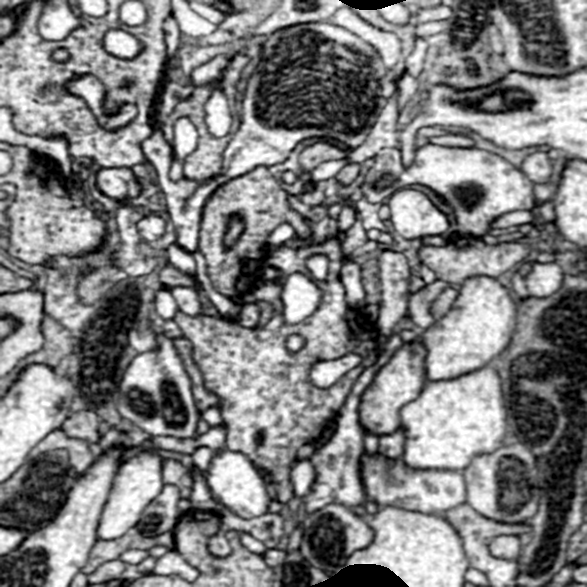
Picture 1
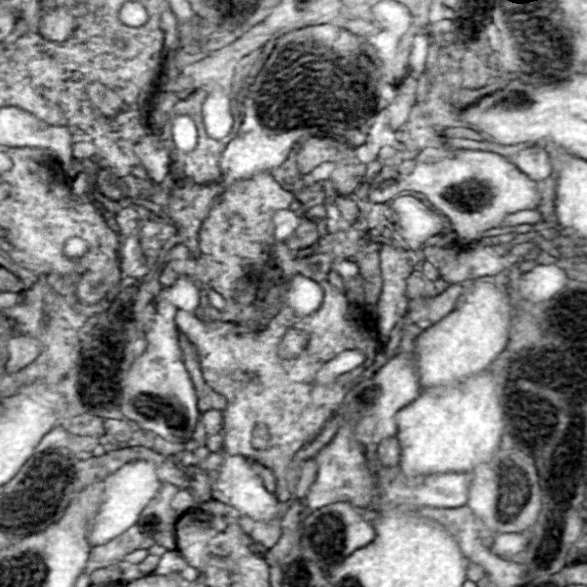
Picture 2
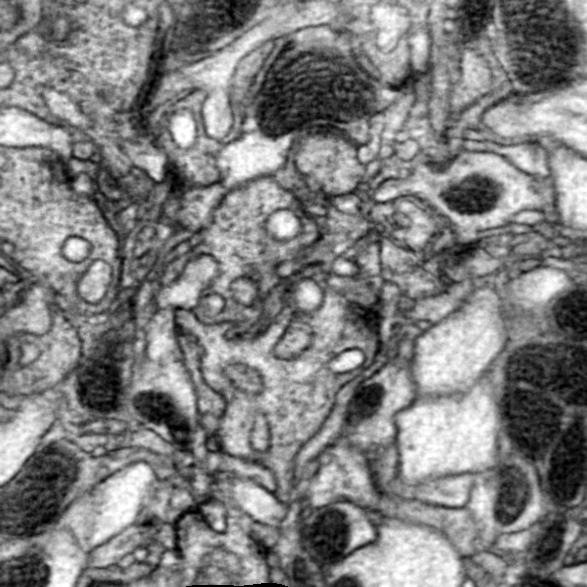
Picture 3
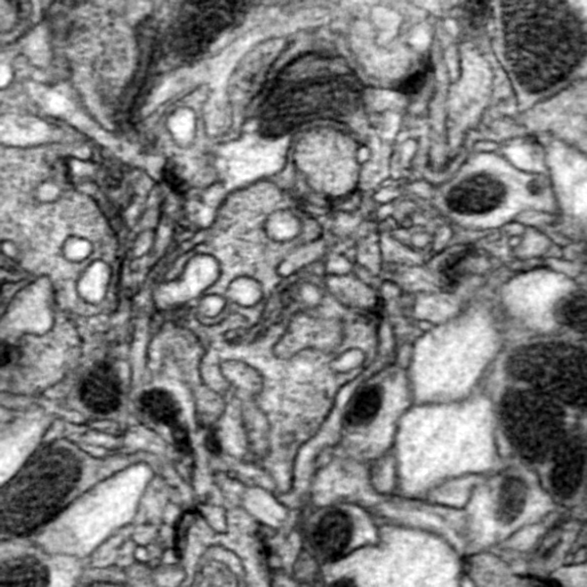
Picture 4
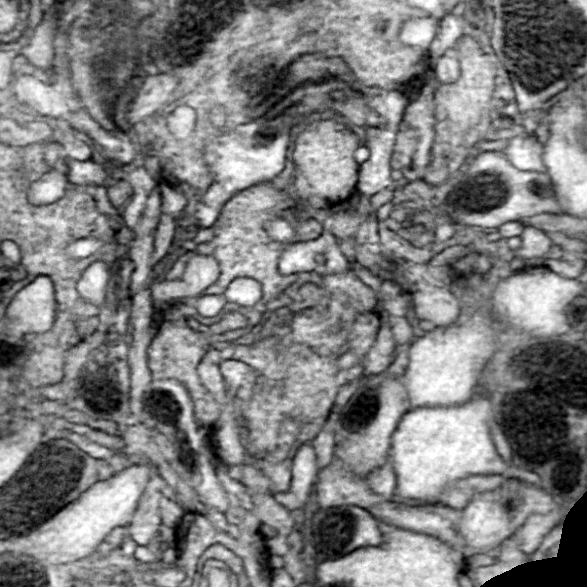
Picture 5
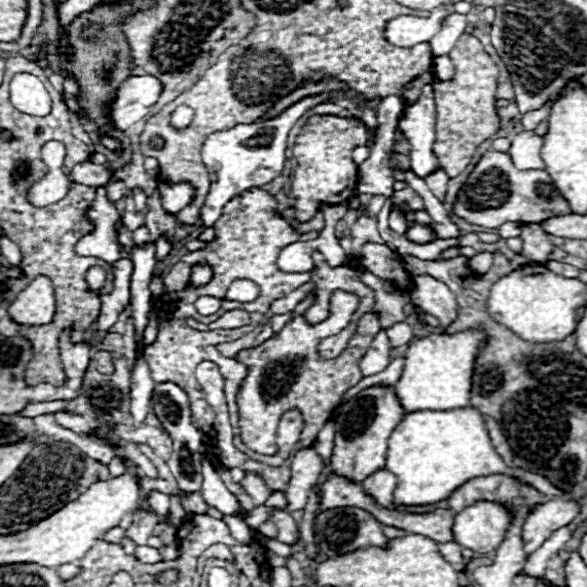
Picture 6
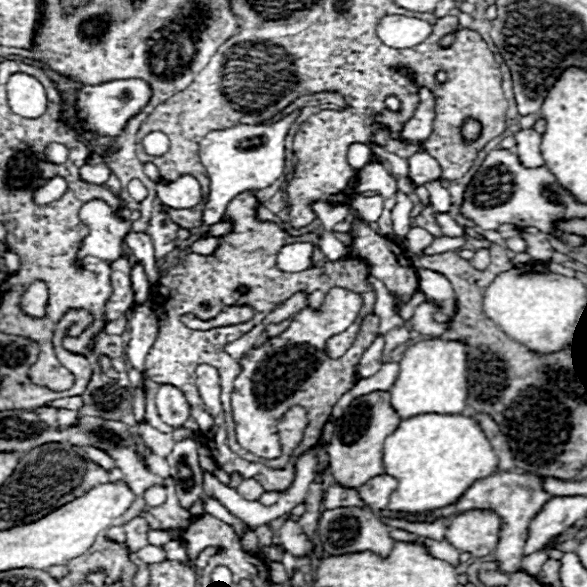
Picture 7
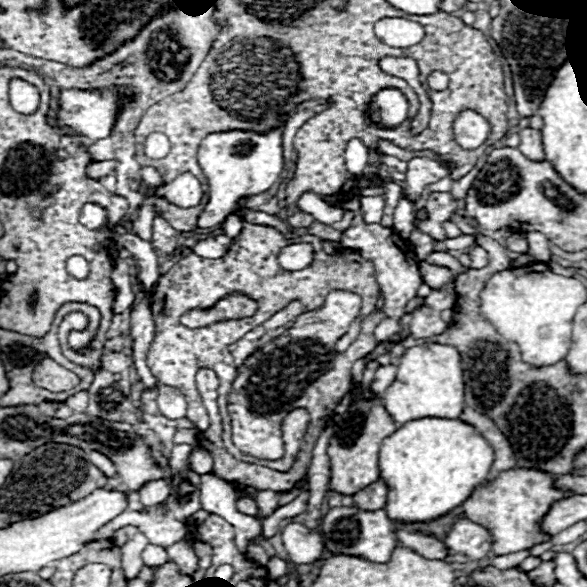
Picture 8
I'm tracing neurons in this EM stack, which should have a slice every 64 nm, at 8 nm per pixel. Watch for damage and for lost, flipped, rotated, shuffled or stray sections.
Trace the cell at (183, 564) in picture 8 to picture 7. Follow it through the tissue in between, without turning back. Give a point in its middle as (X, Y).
(175, 551)

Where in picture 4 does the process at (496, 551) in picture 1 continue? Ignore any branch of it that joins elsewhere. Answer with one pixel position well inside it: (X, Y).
(526, 540)

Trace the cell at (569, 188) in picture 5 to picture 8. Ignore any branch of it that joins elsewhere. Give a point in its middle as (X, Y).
(577, 141)

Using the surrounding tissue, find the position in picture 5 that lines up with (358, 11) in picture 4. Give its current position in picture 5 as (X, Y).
(358, 11)

